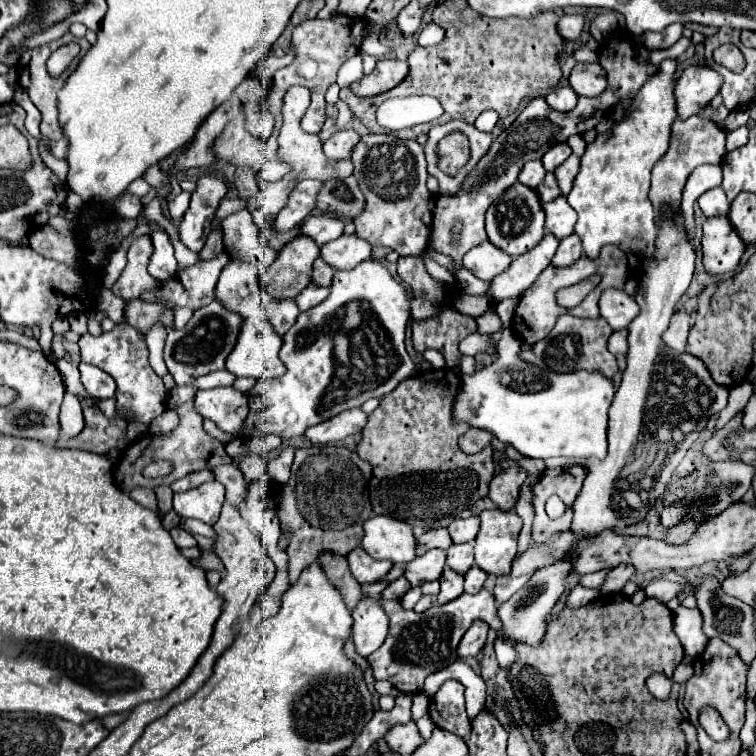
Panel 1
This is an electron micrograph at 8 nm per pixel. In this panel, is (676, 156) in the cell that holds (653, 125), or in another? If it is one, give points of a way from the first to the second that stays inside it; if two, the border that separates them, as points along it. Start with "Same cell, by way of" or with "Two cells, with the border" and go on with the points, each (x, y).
Two cells, with the border (656, 220), (655, 210), (649, 197), (651, 171), (654, 164), (668, 151), (671, 127), (677, 119)

